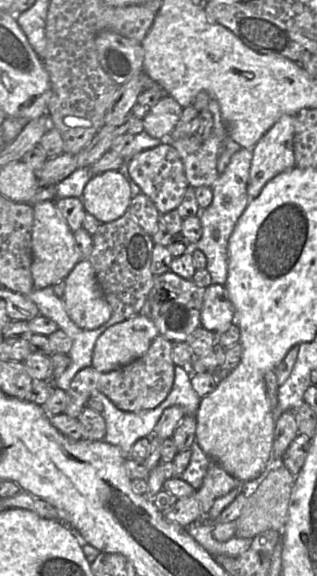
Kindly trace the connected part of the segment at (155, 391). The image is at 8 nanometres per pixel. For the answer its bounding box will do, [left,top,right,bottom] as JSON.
[64,335,175,418]

